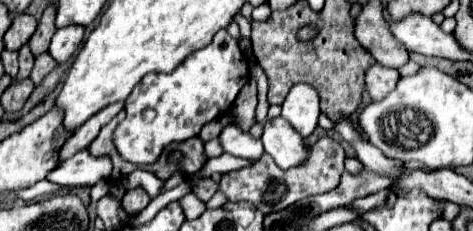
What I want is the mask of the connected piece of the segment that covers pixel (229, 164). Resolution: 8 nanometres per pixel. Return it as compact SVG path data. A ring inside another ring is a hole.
M224 152L218 157L209 158L205 163L204 167L197 174L186 177L186 182L190 185L193 185L193 179L202 179L210 177L214 173L228 173L232 170L245 168L245 166L249 166L249 164L253 164L253 162L255 162L255 160L235 157Z

